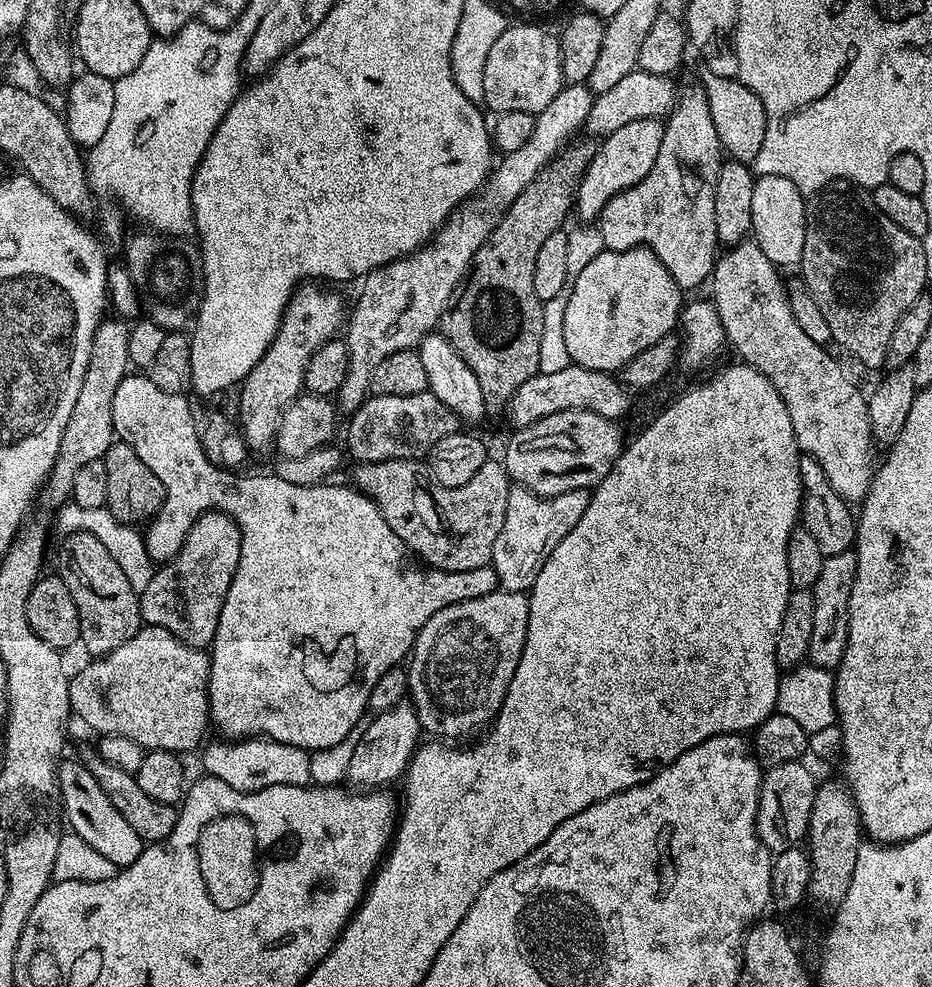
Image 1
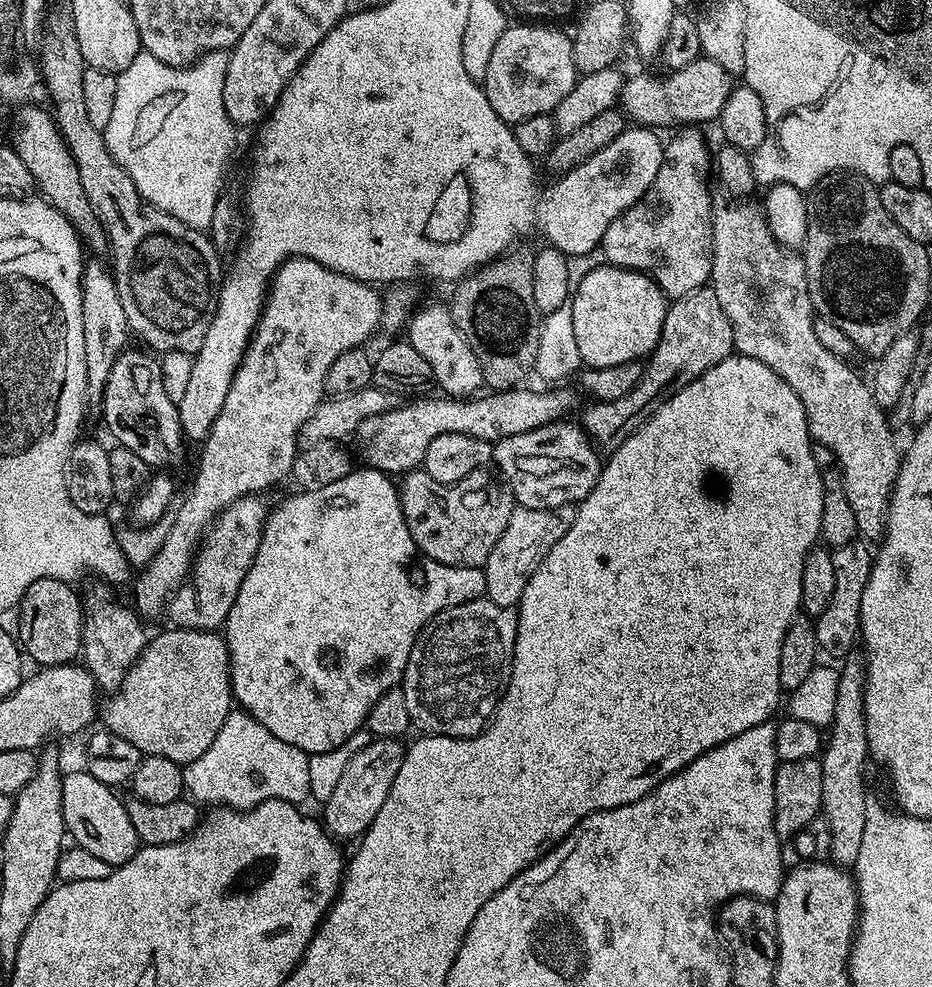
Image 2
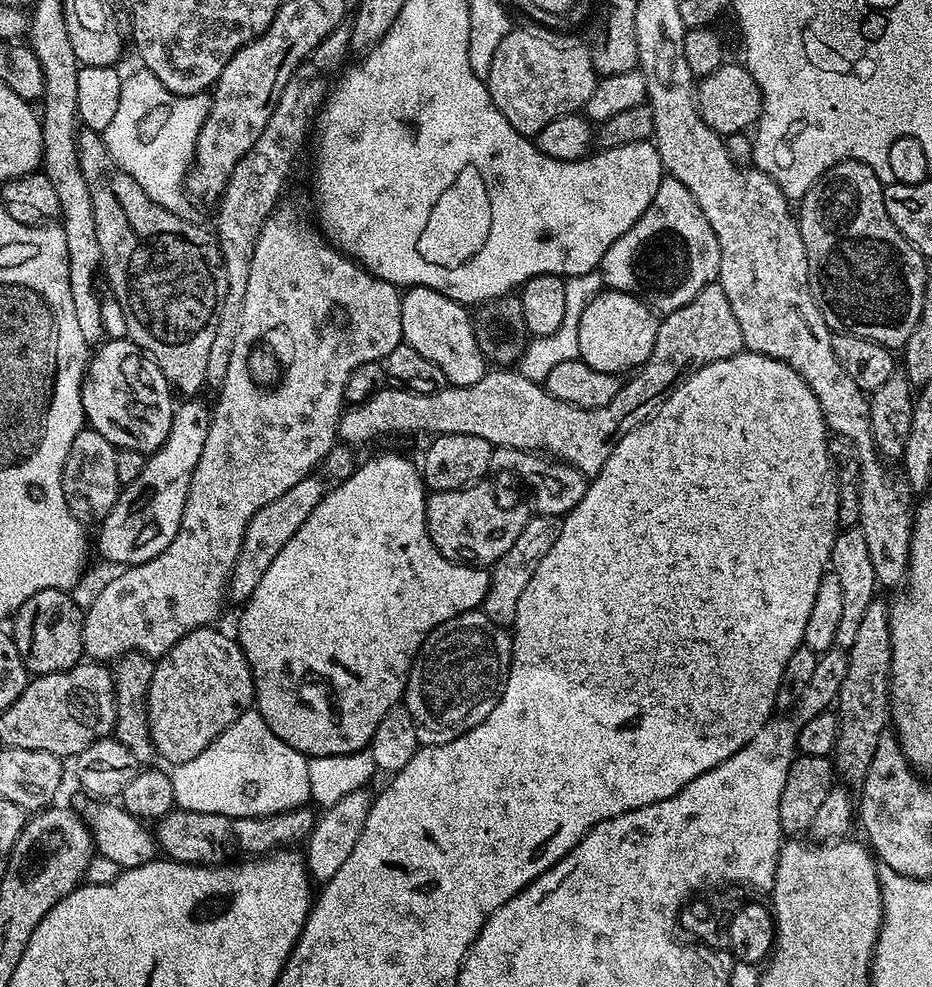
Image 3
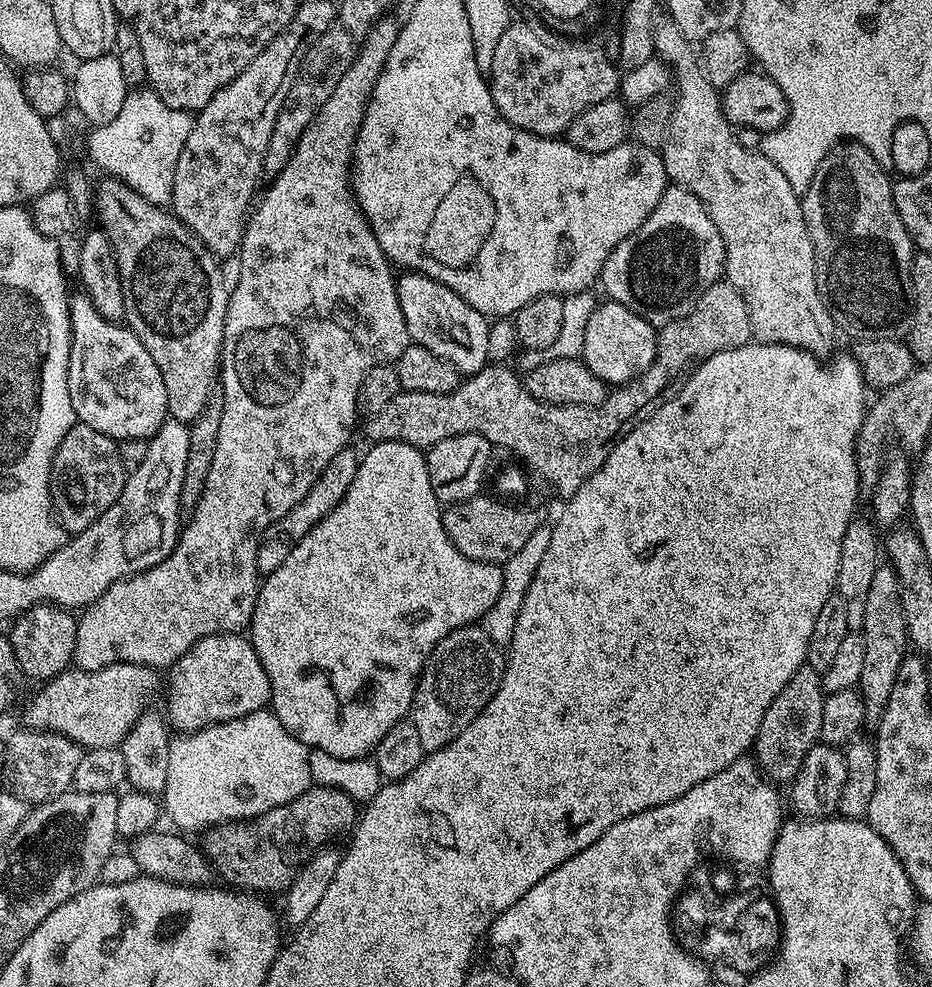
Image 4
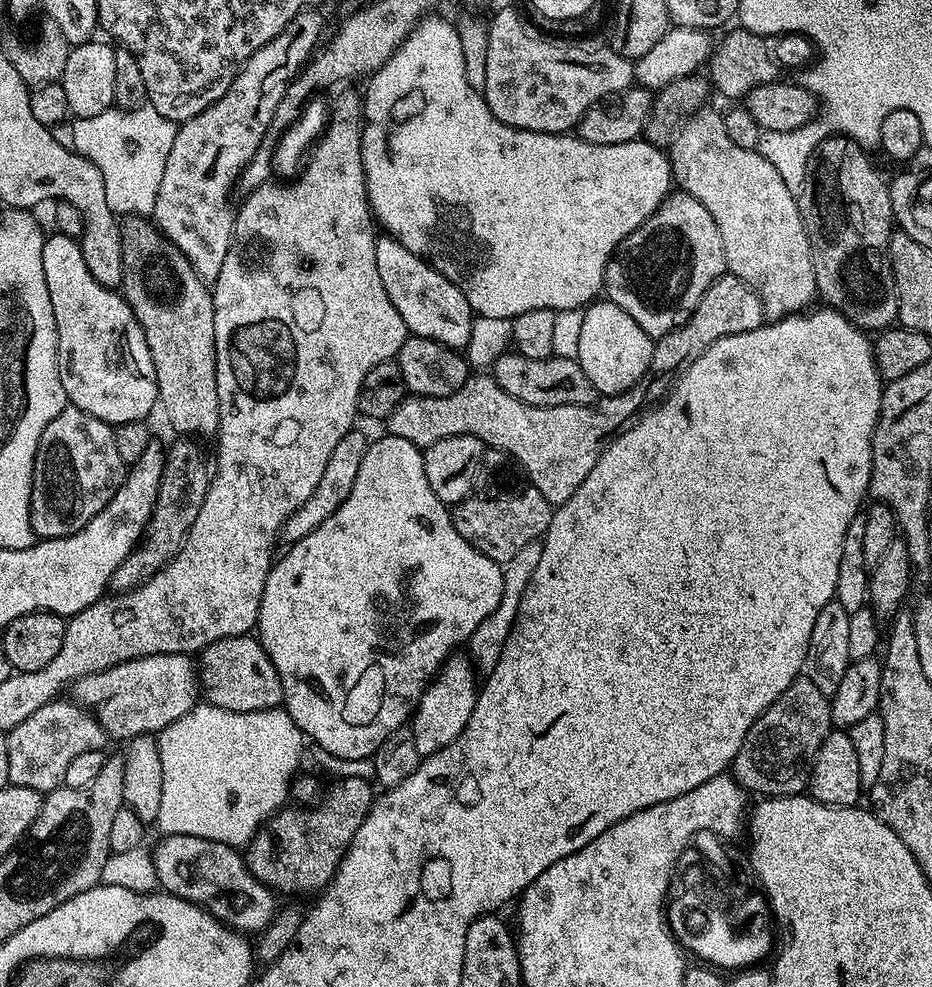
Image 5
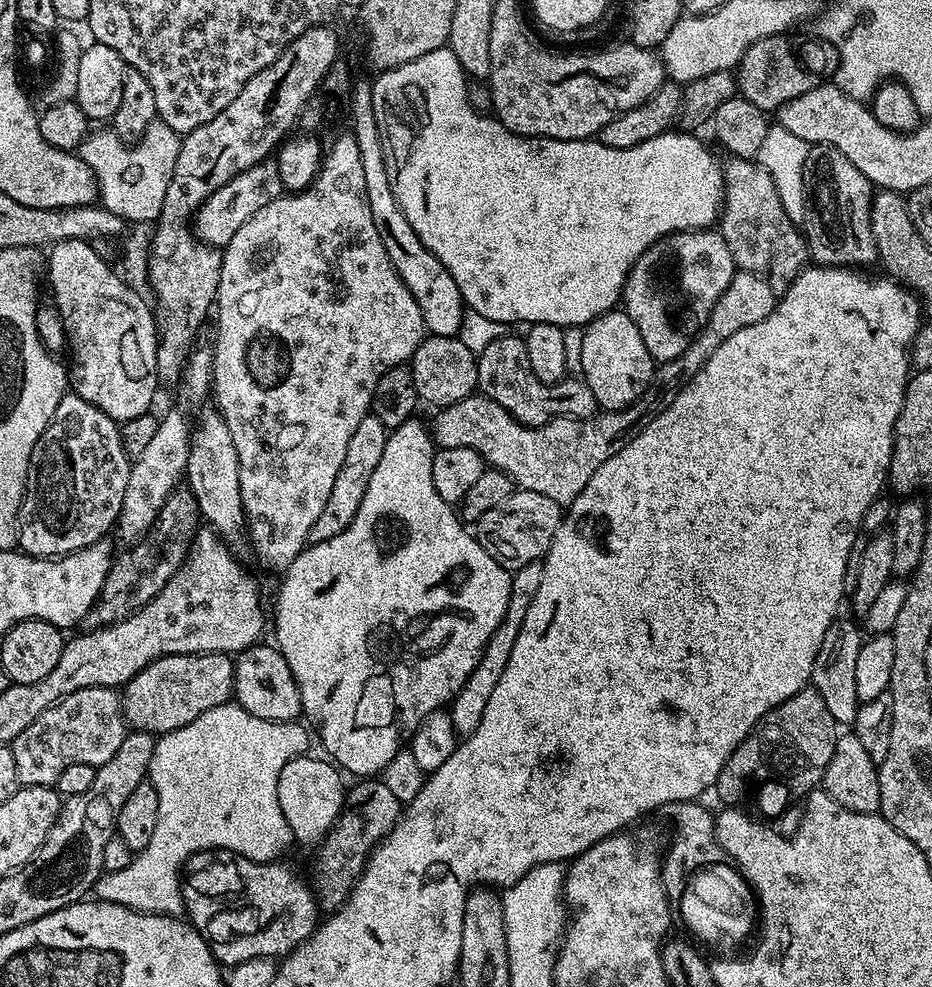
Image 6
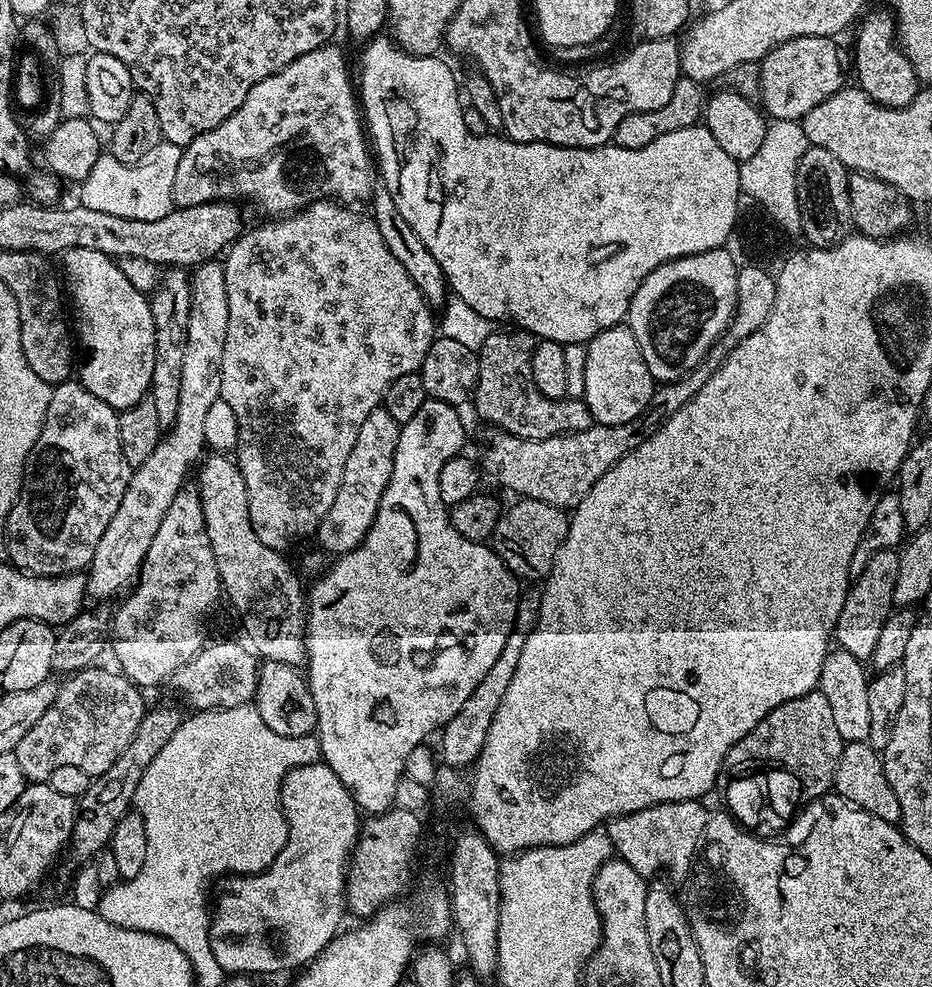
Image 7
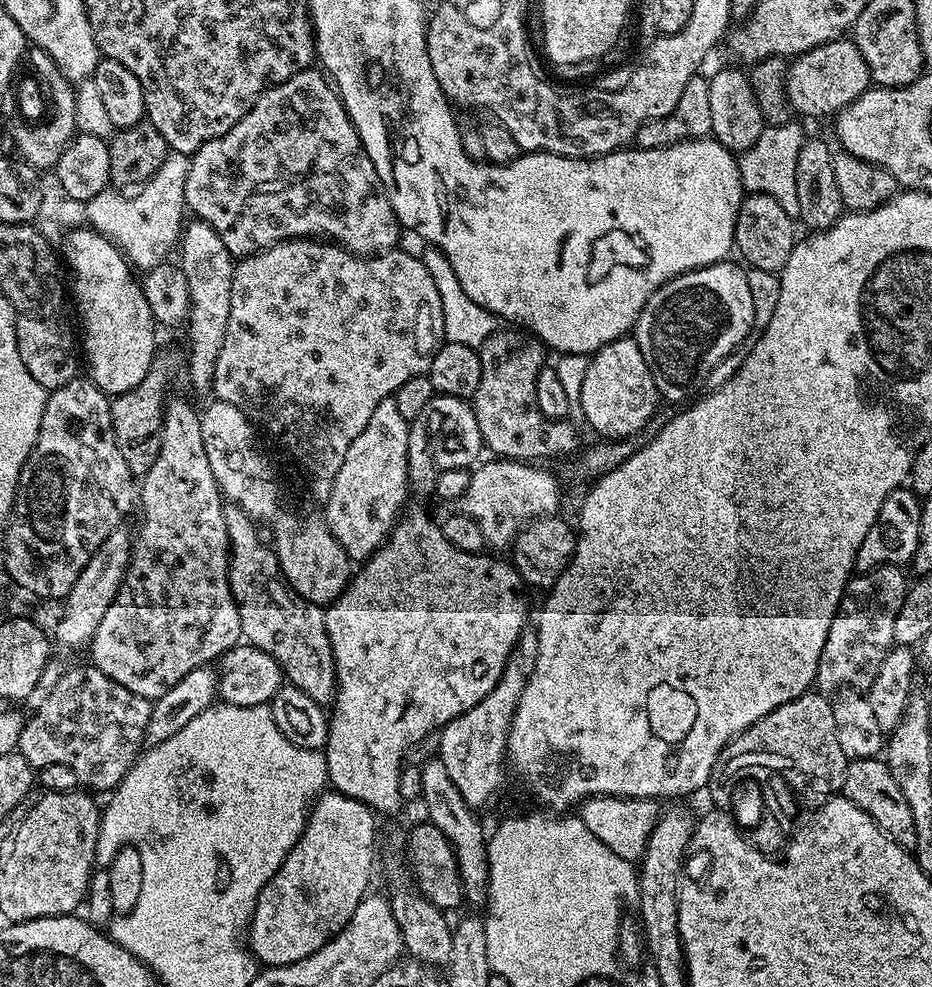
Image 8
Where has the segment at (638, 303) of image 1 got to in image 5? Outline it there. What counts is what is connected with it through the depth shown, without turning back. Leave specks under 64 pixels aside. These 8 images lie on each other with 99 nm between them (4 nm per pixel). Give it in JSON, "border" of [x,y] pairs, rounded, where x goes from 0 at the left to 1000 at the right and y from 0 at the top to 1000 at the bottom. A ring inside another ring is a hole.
{"border":[[[651,302],[641,303],[638,306],[630,309],[630,311],[626,313],[626,318],[623,341],[620,342],[620,359],[617,365],[624,371],[629,383],[633,383],[633,387],[639,392],[641,398],[643,398],[645,402],[662,401],[668,397],[675,397],[690,381],[695,380],[698,374],[700,355],[702,352],[701,341],[695,340],[693,334],[689,334],[689,330],[685,330],[685,326],[680,326],[680,322],[676,322],[676,318],[672,318],[672,314],[667,314],[667,310],[663,310],[658,304]]]}

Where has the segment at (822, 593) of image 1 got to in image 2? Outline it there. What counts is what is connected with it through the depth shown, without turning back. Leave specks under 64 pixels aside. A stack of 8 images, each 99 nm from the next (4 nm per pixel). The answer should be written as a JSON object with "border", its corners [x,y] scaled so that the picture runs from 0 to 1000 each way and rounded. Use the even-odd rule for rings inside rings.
{"border":[[[920,545],[908,549],[902,555],[893,559],[895,569],[895,603],[891,606],[891,614],[878,625],[874,625],[876,645],[883,664],[906,667],[920,656],[923,648],[923,619],[925,618],[925,600],[929,598],[929,590],[933,586],[933,578],[938,566],[937,556],[932,548]]]}

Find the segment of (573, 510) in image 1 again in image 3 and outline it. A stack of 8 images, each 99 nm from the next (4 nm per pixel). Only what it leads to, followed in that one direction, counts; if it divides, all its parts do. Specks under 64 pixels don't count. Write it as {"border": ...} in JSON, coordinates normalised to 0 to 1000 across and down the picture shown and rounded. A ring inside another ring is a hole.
{"border":[[[568,522],[560,541],[556,541],[556,549],[552,549],[552,553],[547,553],[547,557],[543,557],[543,561],[539,561],[539,565],[534,565],[532,570],[527,572],[517,619],[531,632],[548,634],[552,630],[556,622],[556,606],[560,606],[560,598],[564,598],[564,590],[569,590],[569,582],[573,582],[577,569],[597,548],[602,530],[600,523]]]}

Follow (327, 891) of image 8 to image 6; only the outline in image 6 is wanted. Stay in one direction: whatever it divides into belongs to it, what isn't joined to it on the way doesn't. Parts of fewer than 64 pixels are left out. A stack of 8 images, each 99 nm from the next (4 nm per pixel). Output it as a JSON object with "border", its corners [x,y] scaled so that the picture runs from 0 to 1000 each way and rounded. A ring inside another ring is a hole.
{"border":[[[336,764],[318,766],[298,784],[298,800],[307,804],[309,836],[317,854],[342,856],[348,846],[355,841],[356,835],[369,822],[371,805],[370,787],[366,779],[355,769],[342,770]],[[224,859],[221,863],[207,863],[195,880],[193,901],[197,911],[197,924],[207,940],[225,958],[227,970],[237,979],[252,979],[268,971],[291,969],[304,971],[333,950],[341,939],[341,917],[332,893],[302,873],[279,875],[241,859]]]}

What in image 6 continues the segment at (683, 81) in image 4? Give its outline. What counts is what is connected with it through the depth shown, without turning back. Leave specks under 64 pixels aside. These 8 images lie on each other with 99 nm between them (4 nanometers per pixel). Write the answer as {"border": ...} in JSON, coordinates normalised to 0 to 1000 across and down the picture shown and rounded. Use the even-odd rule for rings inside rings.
{"border":[[[782,161],[776,167],[777,206],[770,220],[770,234],[776,239],[791,273],[819,280],[834,298],[844,296],[857,276],[868,266],[867,245],[863,236],[839,213],[835,193],[826,176],[810,161]]]}

